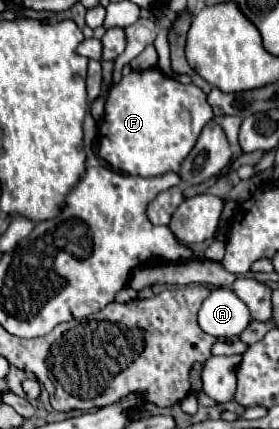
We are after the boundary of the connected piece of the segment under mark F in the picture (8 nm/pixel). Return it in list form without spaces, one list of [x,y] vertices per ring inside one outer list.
[[[158,69],[132,71],[122,77],[120,83],[110,91],[105,104],[105,114],[98,125],[99,153],[98,155],[118,173],[124,175],[140,175],[140,177],[156,177],[168,171],[178,171],[182,161],[188,157],[202,127],[214,117],[212,107],[206,101],[206,95],[196,85],[182,85]]]

